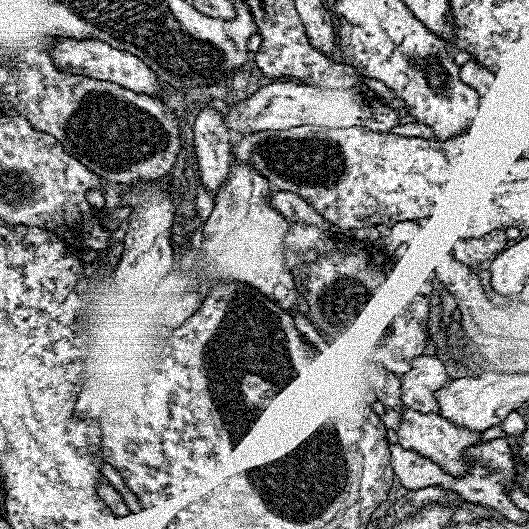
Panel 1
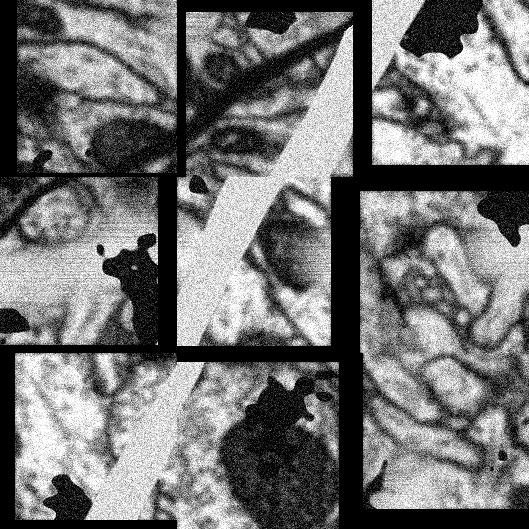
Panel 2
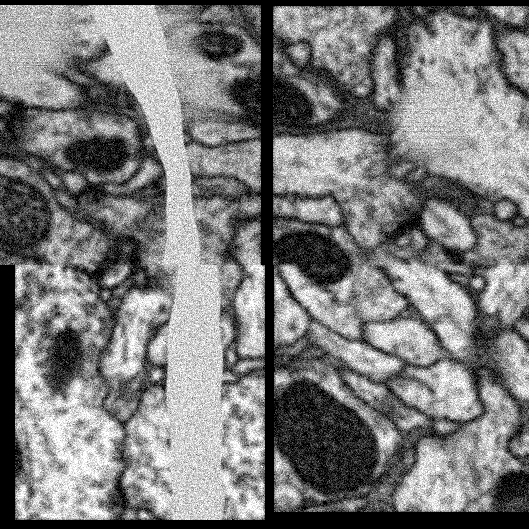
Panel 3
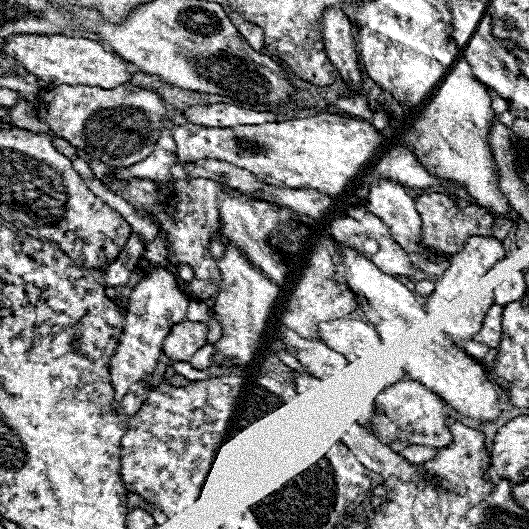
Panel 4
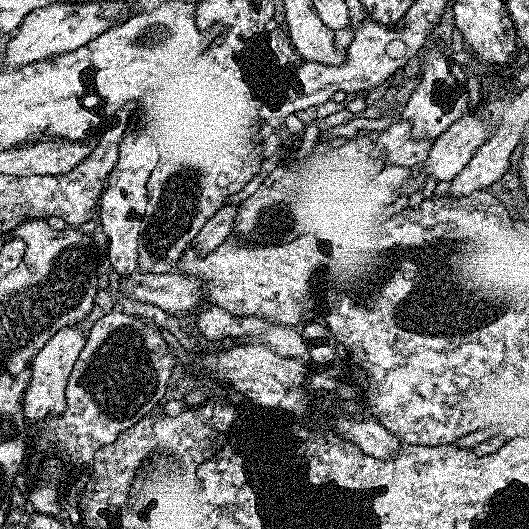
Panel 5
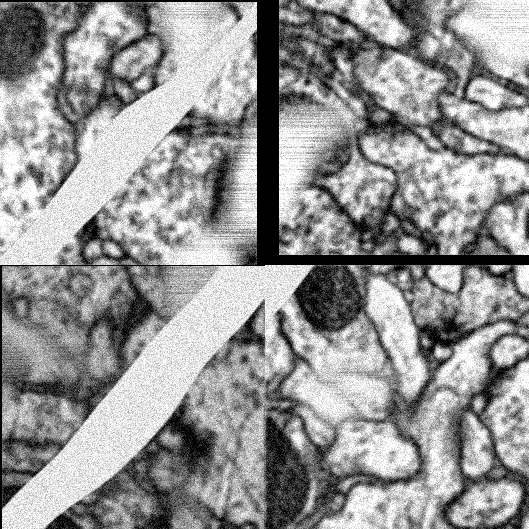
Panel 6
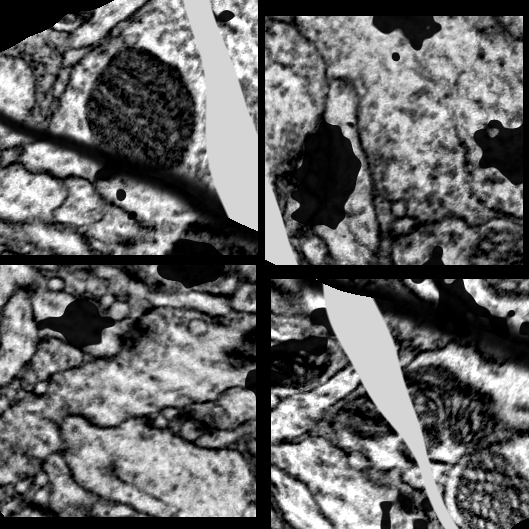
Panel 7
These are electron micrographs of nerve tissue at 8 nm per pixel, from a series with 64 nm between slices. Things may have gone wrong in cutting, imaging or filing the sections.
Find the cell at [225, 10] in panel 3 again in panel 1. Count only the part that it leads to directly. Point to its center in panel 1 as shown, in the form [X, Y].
[212, 4]

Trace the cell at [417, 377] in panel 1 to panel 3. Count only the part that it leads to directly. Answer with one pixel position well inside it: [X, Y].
[408, 340]

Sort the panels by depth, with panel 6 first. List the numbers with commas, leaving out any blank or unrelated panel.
6, 3, 4, 2, 7, 5, 1

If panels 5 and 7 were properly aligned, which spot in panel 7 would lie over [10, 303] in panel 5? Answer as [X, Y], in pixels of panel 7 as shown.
[464, 438]

